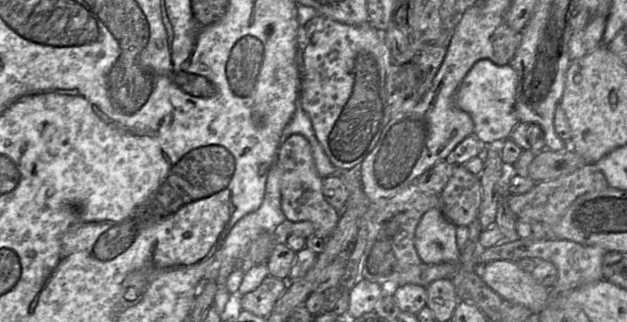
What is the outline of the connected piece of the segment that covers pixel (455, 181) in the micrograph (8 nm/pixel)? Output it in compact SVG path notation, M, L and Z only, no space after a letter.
M456 165L439 195L438 208L443 216L455 226L469 226L479 219L481 201L479 175L472 174L463 165Z

